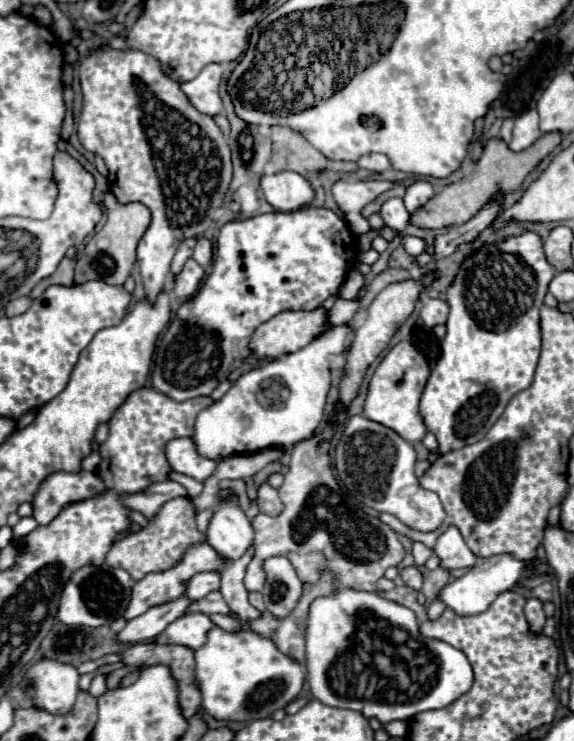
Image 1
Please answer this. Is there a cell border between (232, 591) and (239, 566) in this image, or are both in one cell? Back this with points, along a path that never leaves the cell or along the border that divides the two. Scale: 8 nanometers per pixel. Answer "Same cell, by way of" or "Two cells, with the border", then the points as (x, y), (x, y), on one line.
Same cell, by way of (235, 579)

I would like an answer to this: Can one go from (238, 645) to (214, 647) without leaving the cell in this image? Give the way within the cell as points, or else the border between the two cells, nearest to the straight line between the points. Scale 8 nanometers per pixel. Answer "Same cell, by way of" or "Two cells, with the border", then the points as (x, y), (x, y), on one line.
Same cell, by way of (219, 654)

